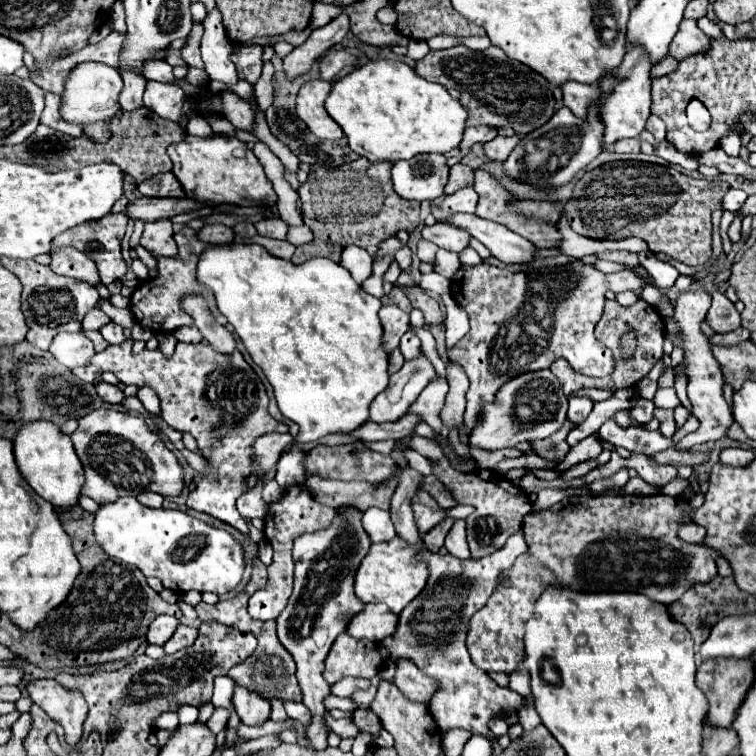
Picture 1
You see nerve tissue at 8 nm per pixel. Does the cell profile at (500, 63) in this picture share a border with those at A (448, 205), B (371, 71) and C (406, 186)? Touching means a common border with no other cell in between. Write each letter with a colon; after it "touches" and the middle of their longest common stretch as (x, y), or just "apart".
A: apart
B: touches (429, 80)
C: apart

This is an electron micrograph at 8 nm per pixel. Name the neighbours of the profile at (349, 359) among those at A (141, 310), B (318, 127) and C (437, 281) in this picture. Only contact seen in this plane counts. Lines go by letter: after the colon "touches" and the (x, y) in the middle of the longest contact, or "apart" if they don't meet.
A: touches (196, 268)
B: apart
C: apart

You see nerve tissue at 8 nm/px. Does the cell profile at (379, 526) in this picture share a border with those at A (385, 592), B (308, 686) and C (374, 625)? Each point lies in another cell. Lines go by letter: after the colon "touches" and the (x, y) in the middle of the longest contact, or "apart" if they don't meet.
A: touches (385, 540)
B: touches (364, 528)
C: apart

